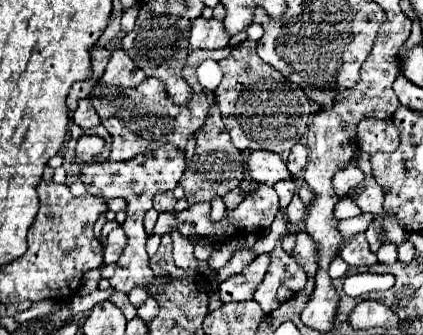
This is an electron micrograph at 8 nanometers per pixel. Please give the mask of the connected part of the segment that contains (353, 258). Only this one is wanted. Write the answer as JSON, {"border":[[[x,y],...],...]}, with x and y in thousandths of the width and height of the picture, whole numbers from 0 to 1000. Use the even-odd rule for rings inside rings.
{"border":[[[842,701],[818,725],[818,737],[804,749],[804,767],[827,791],[827,797],[875,797],[889,791],[889,755],[875,749],[870,719],[861,701]]]}

